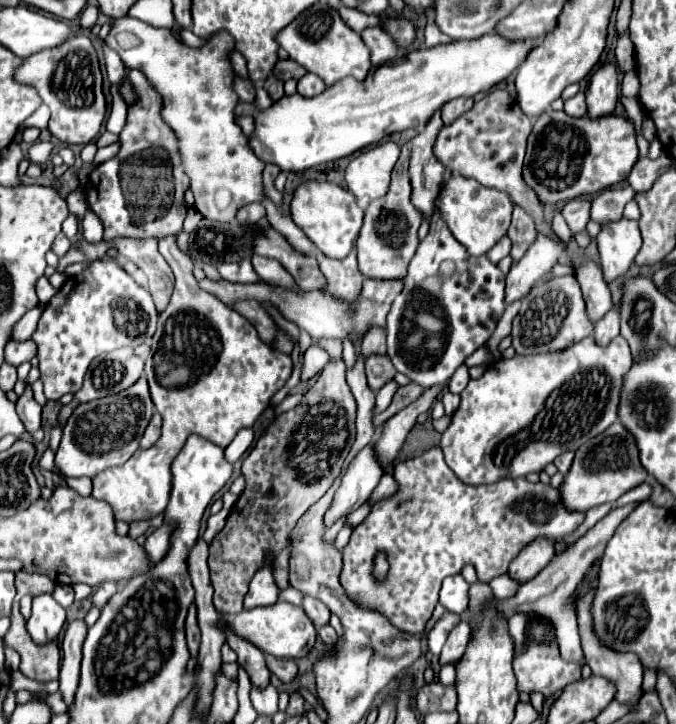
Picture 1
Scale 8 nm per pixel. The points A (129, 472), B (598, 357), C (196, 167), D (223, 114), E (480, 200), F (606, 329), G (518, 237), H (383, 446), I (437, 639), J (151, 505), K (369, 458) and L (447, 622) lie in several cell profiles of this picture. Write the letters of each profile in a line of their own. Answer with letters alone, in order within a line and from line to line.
A J
B
C D
E
F
G
H
I L
K

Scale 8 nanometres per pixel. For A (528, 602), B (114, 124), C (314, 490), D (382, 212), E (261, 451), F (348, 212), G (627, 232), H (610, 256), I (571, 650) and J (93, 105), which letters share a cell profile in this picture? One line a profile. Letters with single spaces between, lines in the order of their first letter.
A I
B
C E
D
F
G H
J

